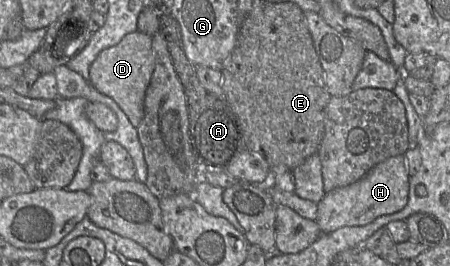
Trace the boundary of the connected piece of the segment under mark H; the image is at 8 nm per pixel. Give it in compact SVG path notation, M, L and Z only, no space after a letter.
M397 155L377 164L361 180L337 188L318 203L316 221L322 233L330 233L345 226L364 226L380 216L402 210L409 196L410 176L404 155Z

